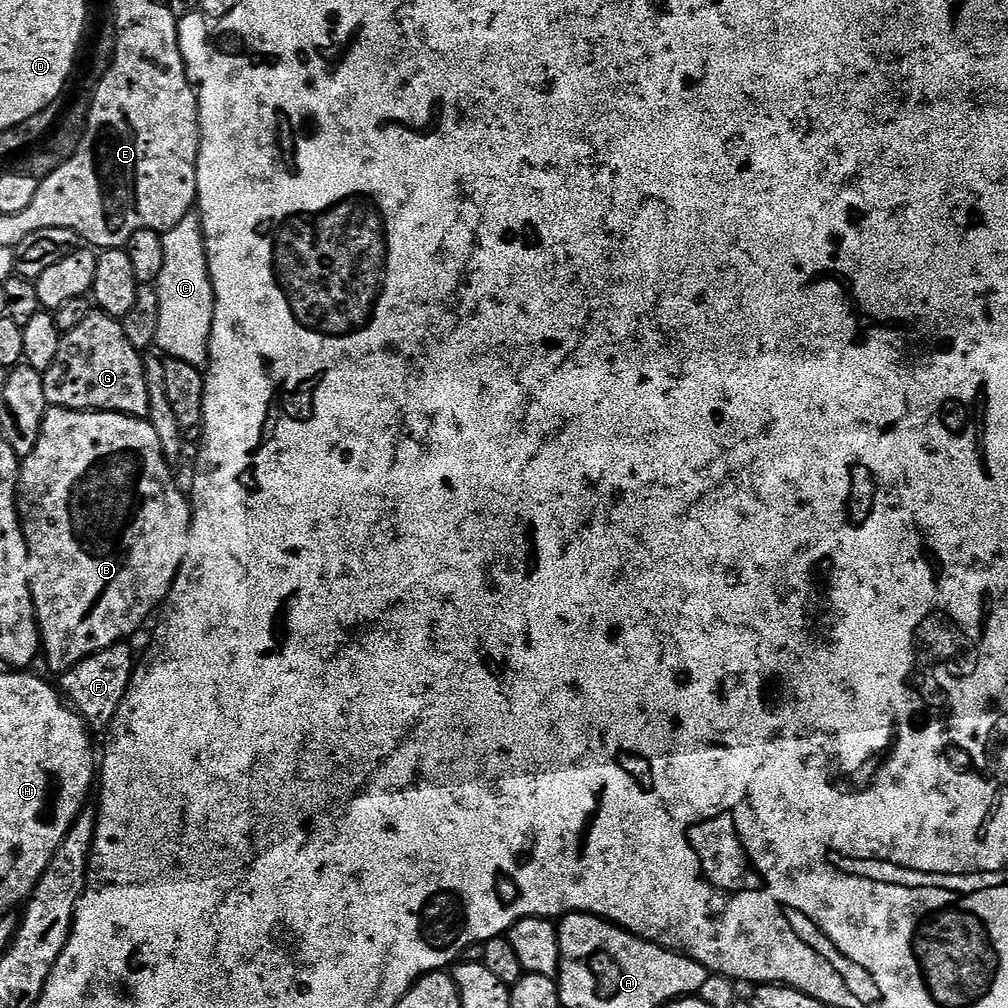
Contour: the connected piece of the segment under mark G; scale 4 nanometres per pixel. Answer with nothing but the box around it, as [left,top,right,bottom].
[43,310,150,417]

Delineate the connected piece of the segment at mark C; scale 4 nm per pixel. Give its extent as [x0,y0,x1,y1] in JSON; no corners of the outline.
[154,214,216,370]

